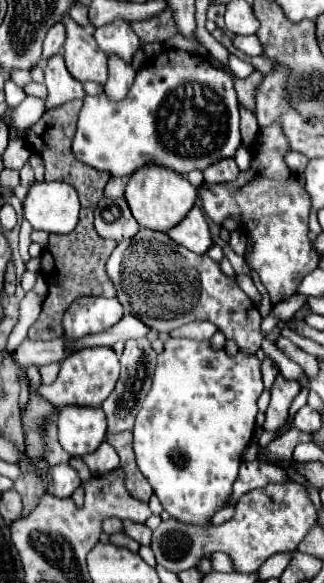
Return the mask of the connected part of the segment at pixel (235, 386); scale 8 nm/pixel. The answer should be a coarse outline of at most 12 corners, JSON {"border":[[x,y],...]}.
{"border":[[168,339],[134,453],[170,517],[238,477],[260,361]]}

